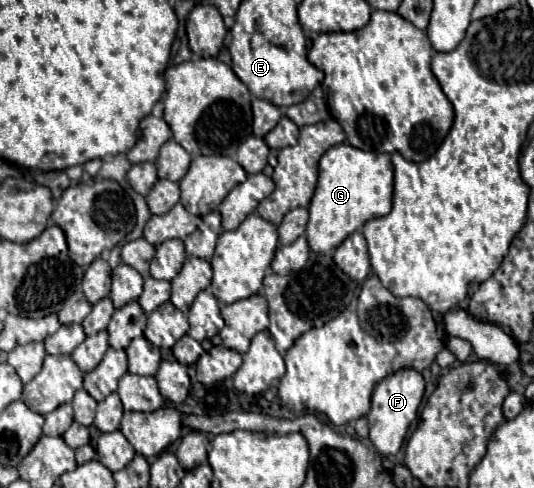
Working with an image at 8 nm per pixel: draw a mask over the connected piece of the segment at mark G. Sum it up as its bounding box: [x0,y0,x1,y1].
[306,144,394,254]

